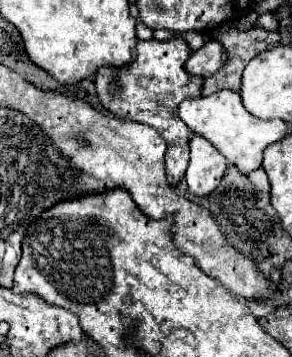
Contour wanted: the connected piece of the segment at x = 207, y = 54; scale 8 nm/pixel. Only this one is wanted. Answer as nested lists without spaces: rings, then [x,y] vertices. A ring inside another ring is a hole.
[[[209,40],[205,42],[205,46],[201,46],[191,54],[191,58],[185,62],[185,68],[191,74],[207,78],[207,76],[213,76],[225,64],[227,64],[225,48],[221,46],[221,42]]]

